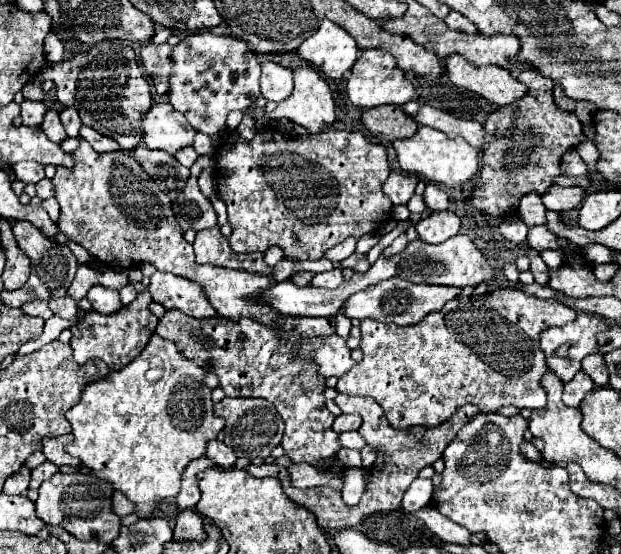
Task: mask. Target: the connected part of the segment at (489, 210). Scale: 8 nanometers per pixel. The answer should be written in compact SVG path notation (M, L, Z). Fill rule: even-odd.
M524 70L520 72L518 80L530 88L528 96L524 96L524 100L518 100L516 104L498 108L484 122L484 130L494 134L494 140L484 144L482 166L476 176L474 188L470 190L472 214L476 216L476 224L482 228L486 226L484 216L514 216L522 196L530 192L544 194L554 184L556 176L562 174L560 162L564 152L576 148L586 140L576 114L564 112L554 104L554 82L550 78L540 76L540 72L536 70Z

